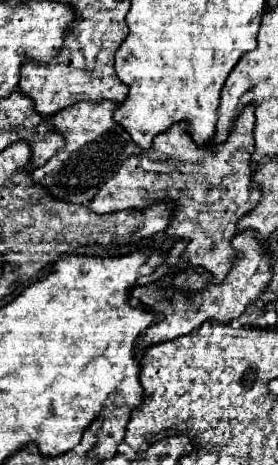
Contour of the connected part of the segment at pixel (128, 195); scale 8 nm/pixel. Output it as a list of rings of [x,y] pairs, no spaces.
[[[247,104],[233,122],[233,128],[225,142],[221,144],[195,144],[187,124],[175,122],[167,132],[159,134],[151,146],[153,160],[177,158],[181,160],[181,168],[171,174],[145,172],[137,160],[139,156],[129,156],[121,168],[105,182],[97,196],[91,200],[89,208],[97,214],[107,214],[125,208],[147,208],[157,200],[175,200],[173,222],[167,226],[169,236],[187,238],[187,248],[181,256],[181,262],[171,274],[177,274],[185,268],[201,266],[213,274],[213,282],[221,282],[235,260],[235,250],[231,246],[233,236],[237,234],[237,222],[243,214],[247,214],[261,196],[259,186],[253,182],[253,126],[255,126],[255,106]]]

